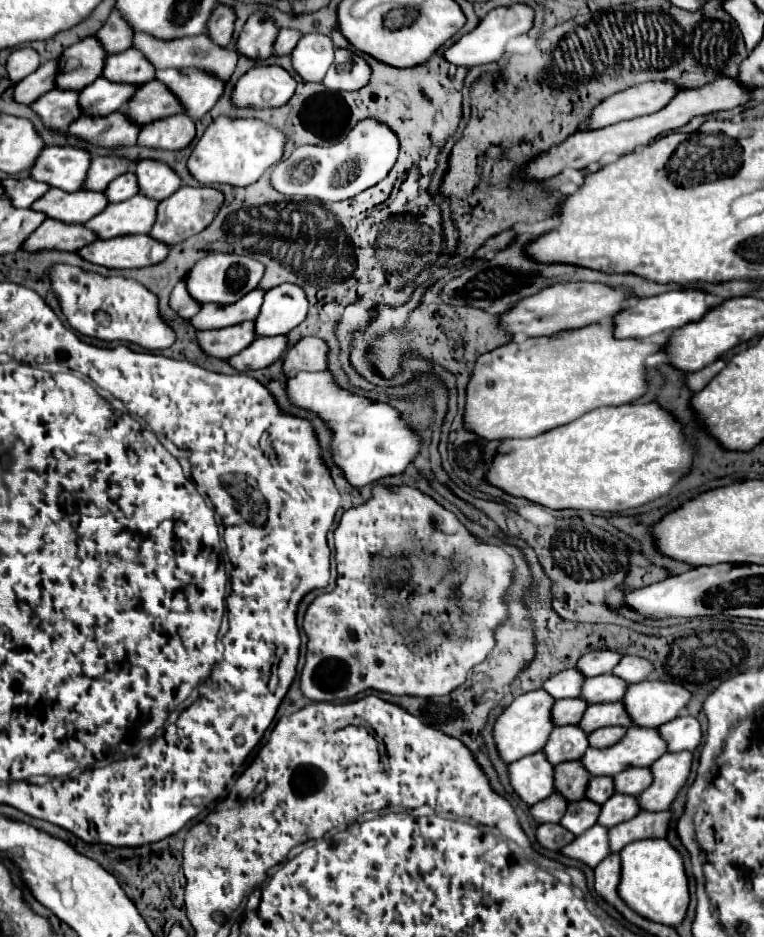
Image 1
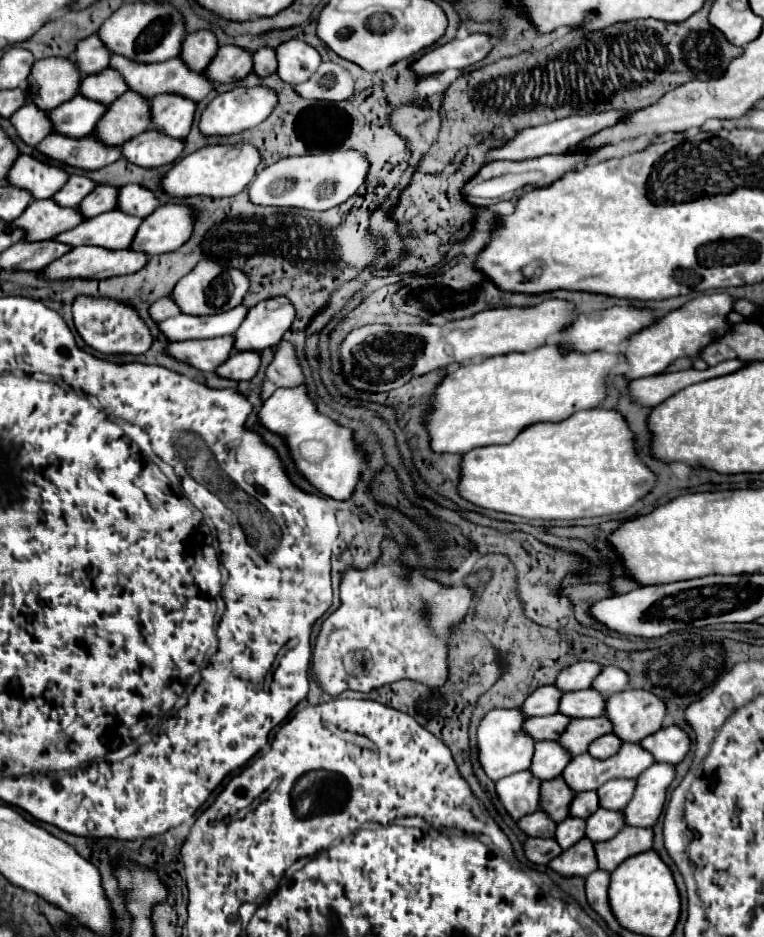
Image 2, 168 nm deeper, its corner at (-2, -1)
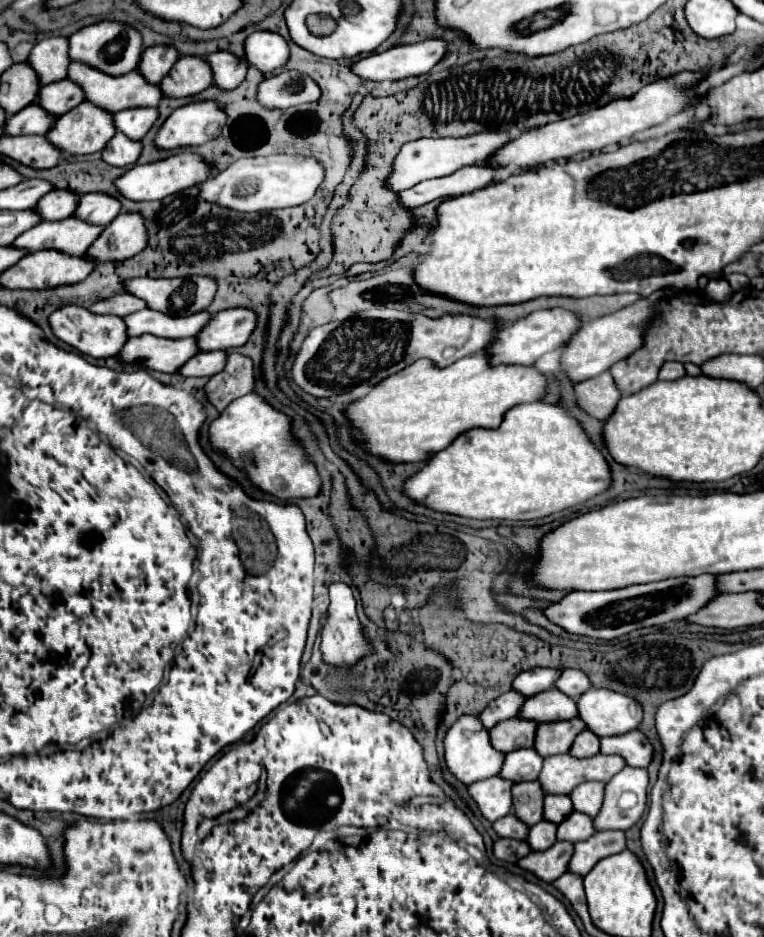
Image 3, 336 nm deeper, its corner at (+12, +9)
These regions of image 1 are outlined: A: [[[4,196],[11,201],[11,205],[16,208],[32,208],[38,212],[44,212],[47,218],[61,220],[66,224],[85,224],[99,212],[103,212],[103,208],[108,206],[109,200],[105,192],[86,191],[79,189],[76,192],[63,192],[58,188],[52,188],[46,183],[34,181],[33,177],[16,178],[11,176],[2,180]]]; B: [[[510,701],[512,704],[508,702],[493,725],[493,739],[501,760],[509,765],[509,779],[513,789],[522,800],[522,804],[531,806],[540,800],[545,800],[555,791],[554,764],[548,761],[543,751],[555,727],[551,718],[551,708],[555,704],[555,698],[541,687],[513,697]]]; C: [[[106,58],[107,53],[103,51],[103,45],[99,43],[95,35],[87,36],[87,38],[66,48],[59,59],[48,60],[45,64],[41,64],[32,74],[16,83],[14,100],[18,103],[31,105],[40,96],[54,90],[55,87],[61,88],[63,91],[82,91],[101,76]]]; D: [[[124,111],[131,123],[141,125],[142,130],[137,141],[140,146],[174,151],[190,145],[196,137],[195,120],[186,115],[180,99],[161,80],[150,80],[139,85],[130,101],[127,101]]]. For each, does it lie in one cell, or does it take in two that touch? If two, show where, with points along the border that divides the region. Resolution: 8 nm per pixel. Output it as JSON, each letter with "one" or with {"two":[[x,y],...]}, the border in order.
{"A":{"two":[[51,187],[40,197],[31,207]]},"B":{"two":[[542,751],[536,751],[508,764]]},"C":{"two":[[59,59],[58,73],[54,79],[55,86]]},"D":{"two":[[184,113],[167,115],[141,126]]}}

